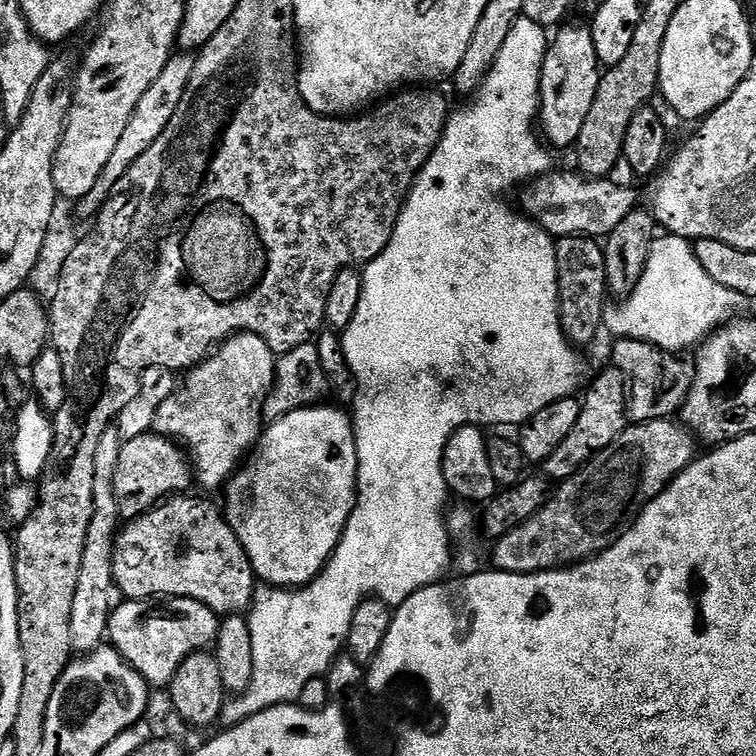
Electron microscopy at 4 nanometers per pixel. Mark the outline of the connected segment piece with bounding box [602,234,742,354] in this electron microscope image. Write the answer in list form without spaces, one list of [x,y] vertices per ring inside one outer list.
[[[671,234],[661,235],[652,241],[650,258],[646,262],[646,270],[629,297],[625,297],[619,304],[612,308],[607,307],[604,312],[603,329],[610,332],[617,339],[626,337],[650,342],[661,352],[680,354],[683,348],[695,349],[697,345],[708,339],[718,328],[723,328],[729,320],[737,315],[736,312],[742,304],[741,296],[734,290],[726,290],[726,286],[718,286],[710,274],[698,262],[695,247],[683,236]]]

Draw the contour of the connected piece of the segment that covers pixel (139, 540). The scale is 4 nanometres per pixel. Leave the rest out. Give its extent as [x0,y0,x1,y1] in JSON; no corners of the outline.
[113,494,258,617]

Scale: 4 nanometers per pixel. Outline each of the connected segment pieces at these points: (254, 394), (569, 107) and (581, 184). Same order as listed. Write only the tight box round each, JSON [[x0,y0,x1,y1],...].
[[152,332,277,489],[538,23,602,149],[519,170,637,238]]

